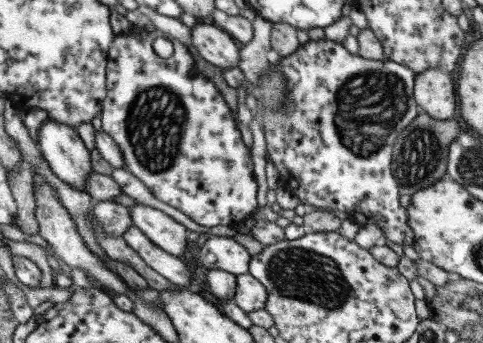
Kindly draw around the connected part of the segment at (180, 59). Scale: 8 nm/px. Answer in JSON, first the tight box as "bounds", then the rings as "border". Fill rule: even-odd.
{"bounds":[100,27,256,227],"border":[[[131,27],[123,34],[117,34],[114,37],[108,49],[106,57],[106,73],[105,73],[107,89],[103,107],[100,114],[101,129],[104,130],[113,140],[114,143],[120,148],[120,153],[123,157],[125,164],[124,169],[127,170],[133,177],[136,177],[148,191],[165,204],[168,204],[174,209],[178,209],[180,213],[184,213],[194,223],[204,227],[214,227],[215,225],[231,225],[237,226],[242,224],[250,214],[256,209],[256,181],[253,174],[253,165],[250,161],[249,149],[242,144],[240,139],[240,132],[238,132],[238,123],[234,121],[233,114],[228,109],[224,99],[216,90],[216,87],[208,79],[197,73],[196,64],[192,59],[191,54],[188,52],[187,47],[182,45],[177,39],[163,34],[155,29],[155,31],[146,31],[142,27]],[[158,37],[164,37],[172,43],[174,51],[168,59],[160,59],[152,49],[152,42]]]}

